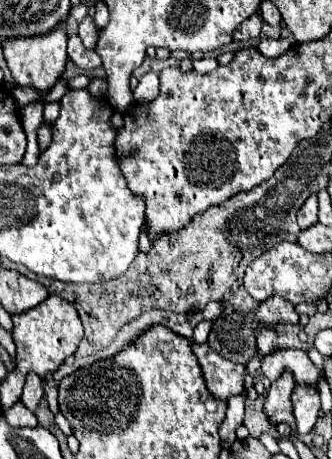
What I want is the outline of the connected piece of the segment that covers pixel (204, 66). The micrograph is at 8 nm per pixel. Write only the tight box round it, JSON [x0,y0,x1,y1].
[194,59,220,73]

